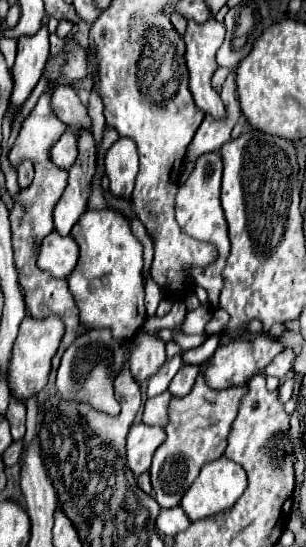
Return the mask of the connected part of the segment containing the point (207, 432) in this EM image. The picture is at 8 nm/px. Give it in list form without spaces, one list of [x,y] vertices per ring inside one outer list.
[[[197,375],[195,387],[185,397],[173,397],[169,405],[169,423],[165,427],[167,439],[155,451],[151,465],[151,483],[155,491],[155,501],[165,507],[177,507],[199,475],[201,467],[209,461],[219,459],[225,453],[227,435],[237,417],[241,397],[247,393],[247,387],[229,387],[229,389],[211,389],[203,375]]]

